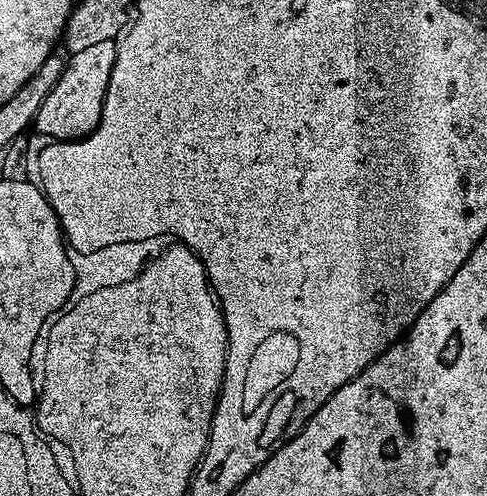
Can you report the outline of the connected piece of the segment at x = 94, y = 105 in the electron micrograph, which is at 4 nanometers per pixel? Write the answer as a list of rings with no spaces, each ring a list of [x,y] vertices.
[[[107,39],[69,55],[69,62],[46,98],[41,99],[34,121],[35,128],[47,139],[63,142],[83,139],[100,124],[110,74],[116,61],[117,41]]]

